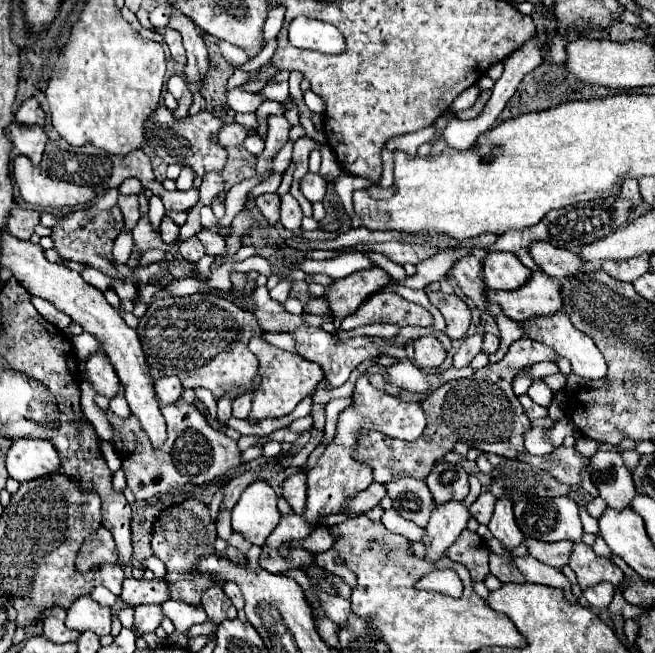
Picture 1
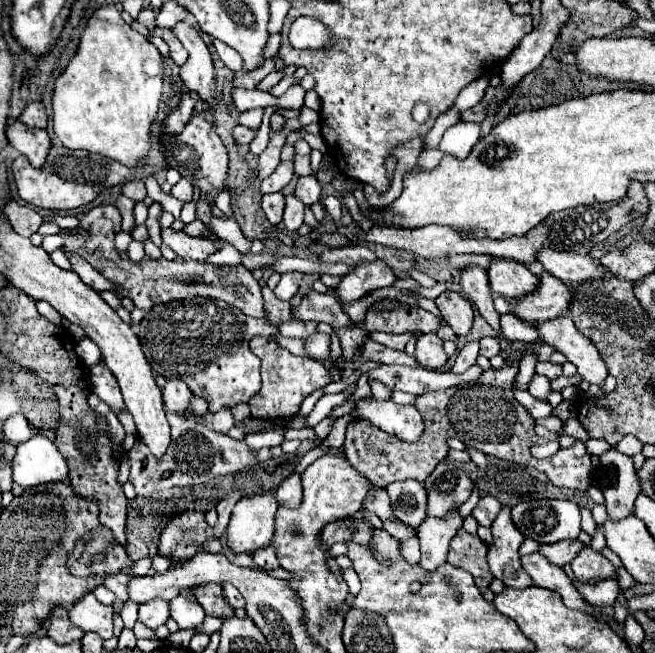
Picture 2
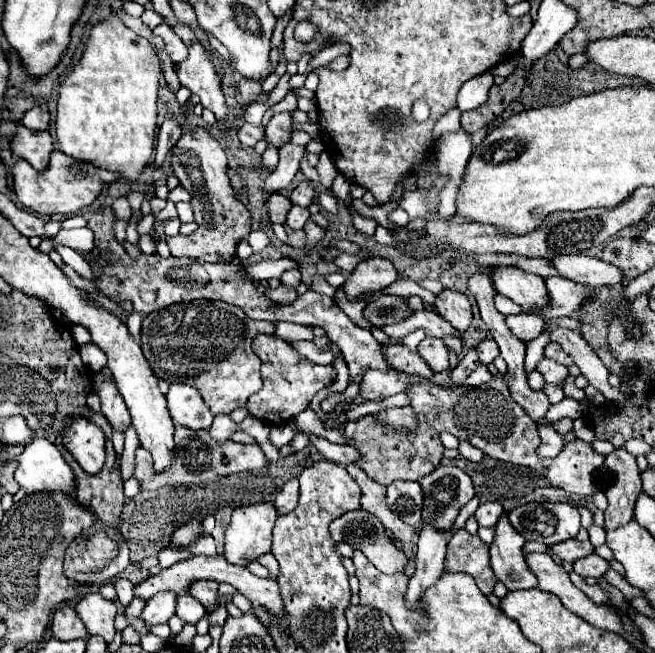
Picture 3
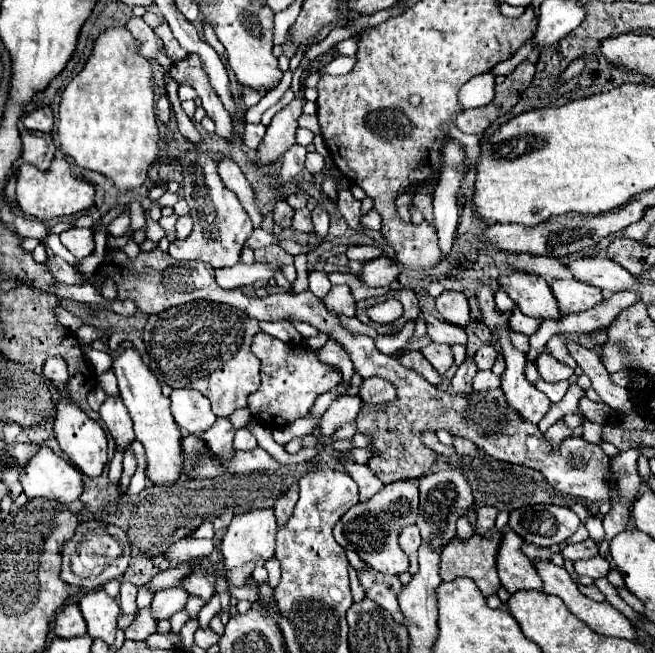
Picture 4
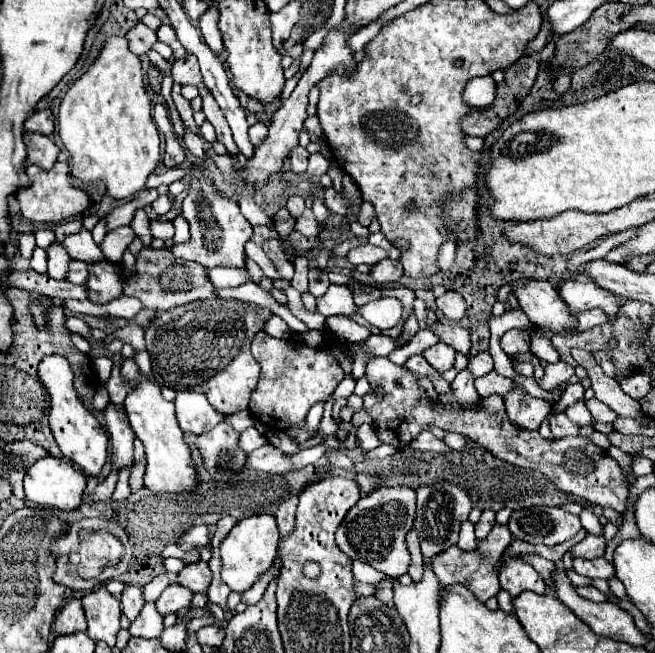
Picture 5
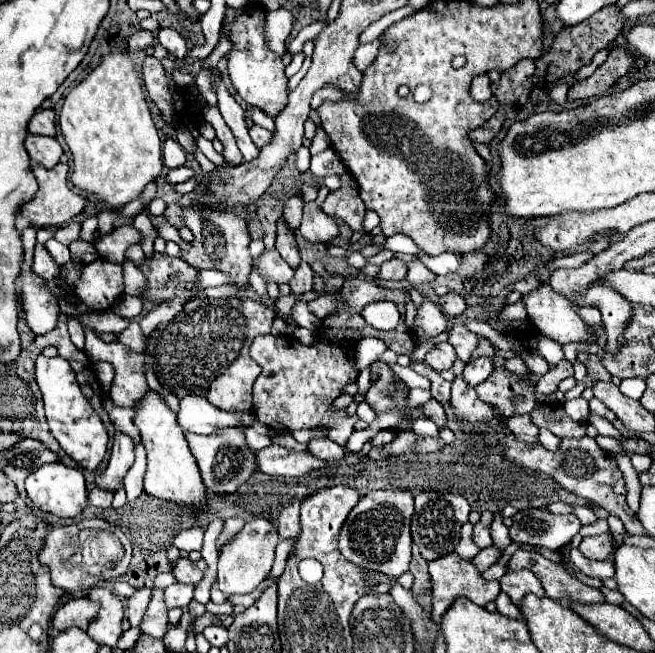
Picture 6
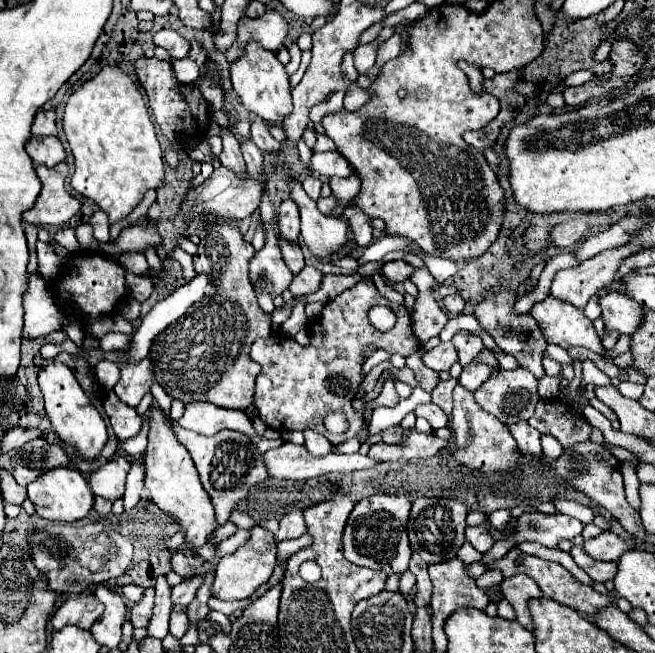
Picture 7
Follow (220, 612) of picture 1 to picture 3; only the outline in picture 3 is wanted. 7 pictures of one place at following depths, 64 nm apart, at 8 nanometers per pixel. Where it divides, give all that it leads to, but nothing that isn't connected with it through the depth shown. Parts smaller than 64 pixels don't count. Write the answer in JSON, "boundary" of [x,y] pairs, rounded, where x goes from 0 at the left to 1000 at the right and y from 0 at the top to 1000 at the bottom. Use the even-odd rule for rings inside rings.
{"boundary":[[[299,888],[290,894],[287,910],[296,913],[299,919],[305,919],[311,925],[311,931],[318,937],[330,934],[330,916],[333,916],[333,891],[327,888]]]}

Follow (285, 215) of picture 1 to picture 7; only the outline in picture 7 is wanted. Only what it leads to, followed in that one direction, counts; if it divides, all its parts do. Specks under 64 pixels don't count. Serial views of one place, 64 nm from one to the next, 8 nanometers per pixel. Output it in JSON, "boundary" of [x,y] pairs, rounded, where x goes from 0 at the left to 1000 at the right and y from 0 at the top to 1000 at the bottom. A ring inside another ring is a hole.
{"boundary":[[[443,270],[443,303],[458,319],[461,334],[461,364],[470,383],[482,395],[501,395],[507,389],[519,389],[531,380],[531,346],[522,334],[504,334],[485,325],[482,309],[470,303],[458,276]]]}

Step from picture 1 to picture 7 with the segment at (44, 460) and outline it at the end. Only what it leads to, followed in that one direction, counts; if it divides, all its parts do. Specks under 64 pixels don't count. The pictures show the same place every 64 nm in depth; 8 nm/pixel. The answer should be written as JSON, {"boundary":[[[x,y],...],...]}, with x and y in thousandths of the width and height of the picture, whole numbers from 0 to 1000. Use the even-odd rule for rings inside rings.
{"boundary":[[[82,717],[43,741],[43,763],[49,766],[55,787],[67,796],[89,796],[89,799],[116,799],[134,790],[144,775],[144,753],[137,750],[128,729],[113,717]]]}

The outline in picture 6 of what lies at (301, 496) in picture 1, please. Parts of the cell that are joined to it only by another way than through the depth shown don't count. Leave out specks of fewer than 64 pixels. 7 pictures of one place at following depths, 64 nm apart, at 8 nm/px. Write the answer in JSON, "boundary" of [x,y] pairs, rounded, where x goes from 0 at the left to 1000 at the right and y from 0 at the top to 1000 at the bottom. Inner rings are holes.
{"boundary":[[[449,766],[424,787],[424,818],[427,824],[452,824],[458,812],[458,769]]]}

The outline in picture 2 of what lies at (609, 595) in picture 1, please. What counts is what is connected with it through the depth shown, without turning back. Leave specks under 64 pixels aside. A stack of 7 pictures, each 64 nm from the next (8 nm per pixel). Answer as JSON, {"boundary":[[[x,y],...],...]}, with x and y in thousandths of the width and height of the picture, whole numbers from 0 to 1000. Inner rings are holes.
{"boundary":[[[876,885],[875,893],[898,925],[910,928],[910,931],[934,928],[947,907],[947,897],[940,888],[916,888],[913,894],[899,894]]]}

